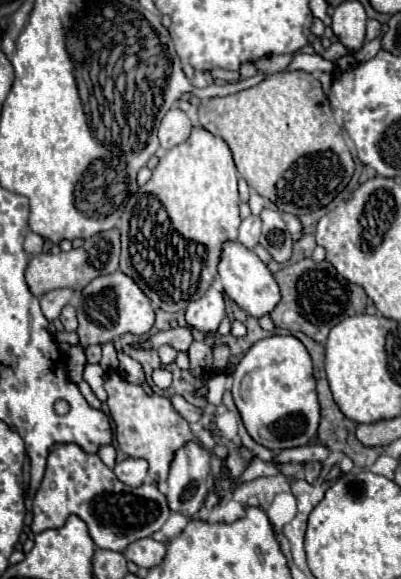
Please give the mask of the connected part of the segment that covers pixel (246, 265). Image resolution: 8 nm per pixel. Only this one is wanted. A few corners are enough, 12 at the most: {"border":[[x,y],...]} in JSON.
{"border":[[223,243],[225,293],[253,317],[271,313],[279,285],[255,251]]}

